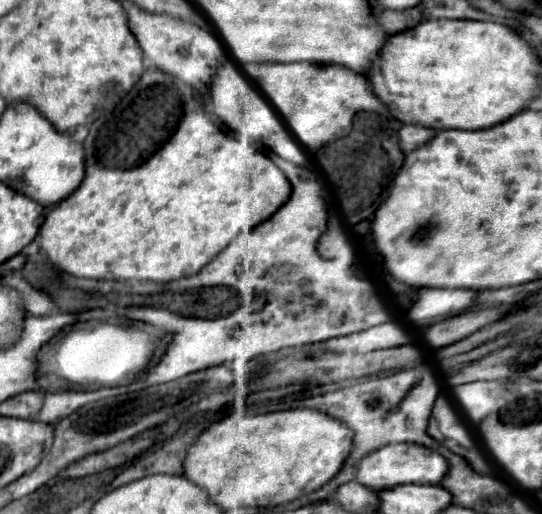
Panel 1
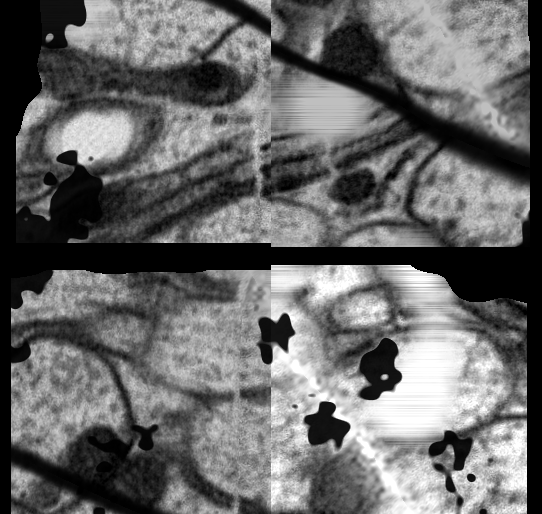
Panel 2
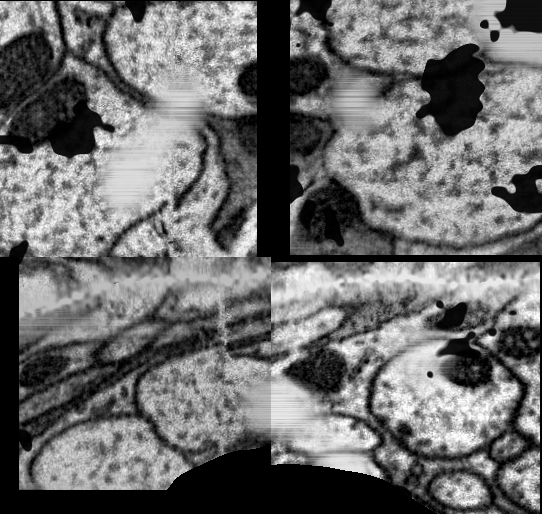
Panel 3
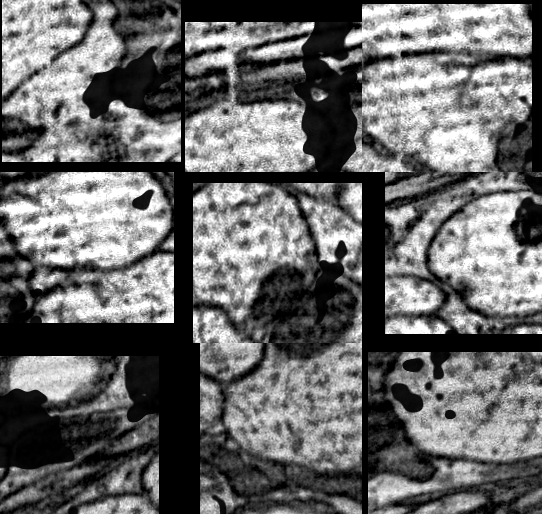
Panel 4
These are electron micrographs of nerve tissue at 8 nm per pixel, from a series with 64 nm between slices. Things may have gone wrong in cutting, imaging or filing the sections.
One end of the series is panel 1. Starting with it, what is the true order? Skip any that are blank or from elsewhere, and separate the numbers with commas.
1, 4, 2, 3

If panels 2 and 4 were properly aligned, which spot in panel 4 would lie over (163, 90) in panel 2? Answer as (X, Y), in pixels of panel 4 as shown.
(330, 494)

